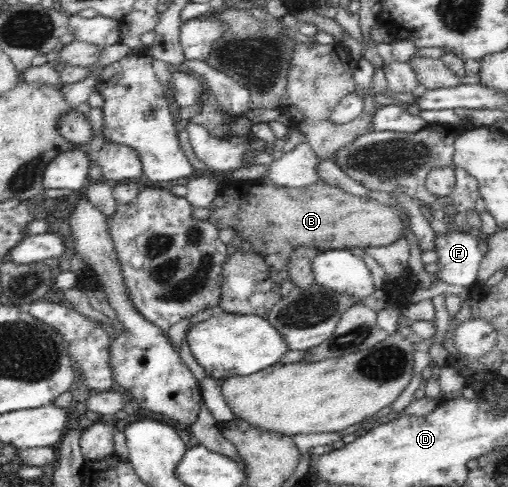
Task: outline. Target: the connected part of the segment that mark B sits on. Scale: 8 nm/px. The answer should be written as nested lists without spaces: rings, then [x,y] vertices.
[[[265,179],[240,182],[229,180],[223,189],[218,189],[217,197],[209,205],[209,219],[217,228],[233,228],[244,241],[249,241],[251,249],[259,253],[268,265],[271,279],[281,285],[288,277],[288,259],[294,248],[302,245],[319,247],[322,250],[352,247],[385,247],[397,241],[403,235],[401,219],[397,217],[397,209],[381,205],[370,197],[355,196],[335,188],[323,181],[308,187],[287,188],[273,185]]]

